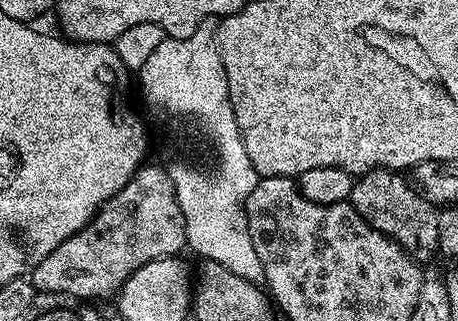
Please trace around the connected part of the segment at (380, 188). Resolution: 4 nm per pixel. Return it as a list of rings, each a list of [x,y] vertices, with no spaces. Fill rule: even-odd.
[[[385,168],[369,170],[355,181],[349,203],[364,220],[368,220],[368,224],[372,224],[372,228],[384,232],[393,242],[404,247],[415,262],[426,264],[433,254],[439,253],[439,207],[425,198],[405,173]]]

